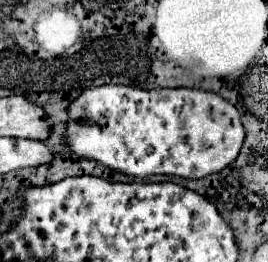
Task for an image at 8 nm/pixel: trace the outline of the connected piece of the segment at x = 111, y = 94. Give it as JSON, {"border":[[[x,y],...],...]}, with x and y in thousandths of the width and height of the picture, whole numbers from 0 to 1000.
{"border":[[[343,324],[321,332],[254,401],[254,469],[239,553],[306,607],[358,615],[485,676],[657,668],[687,683],[754,683],[843,645],[896,584],[910,485],[888,416],[813,355],[761,340],[515,340],[478,324]]]}

